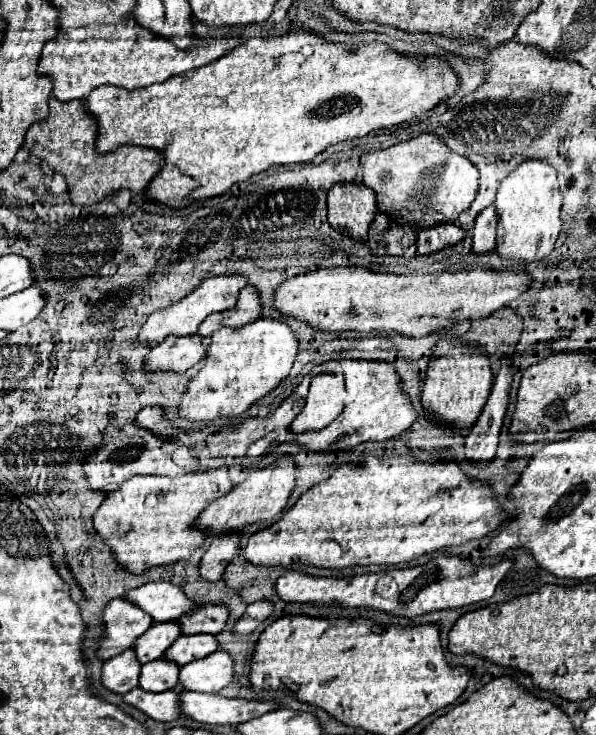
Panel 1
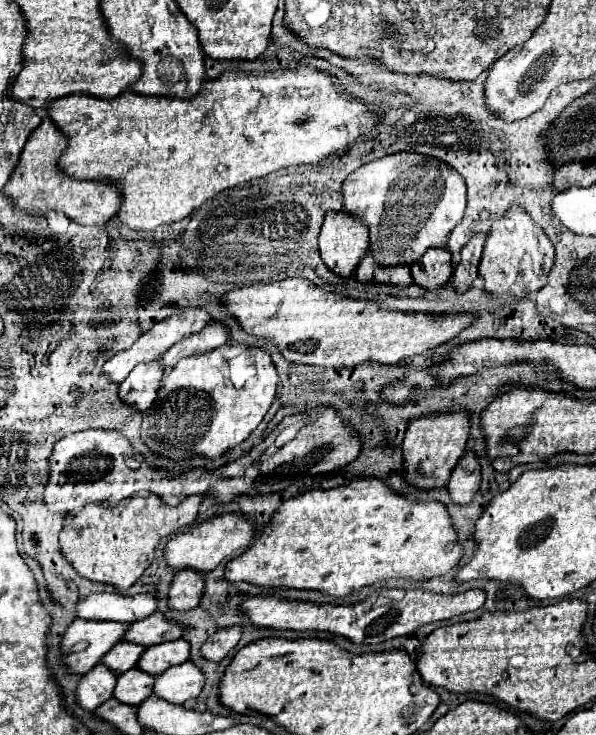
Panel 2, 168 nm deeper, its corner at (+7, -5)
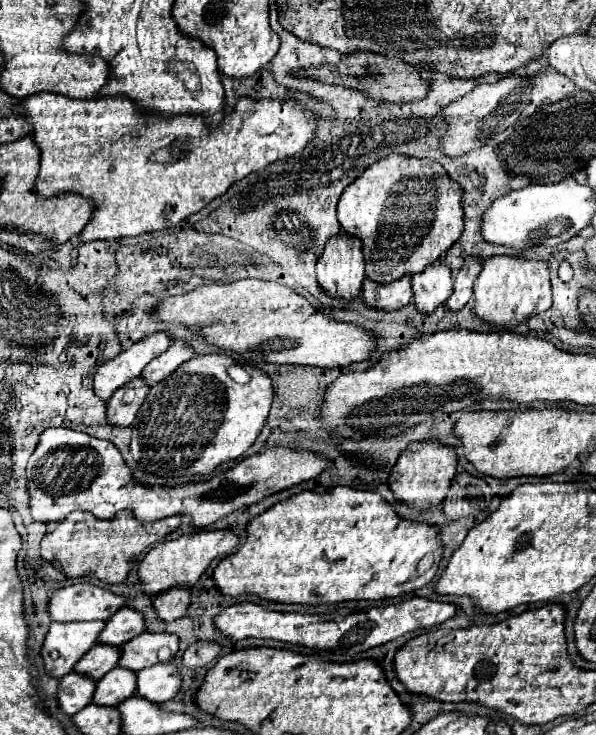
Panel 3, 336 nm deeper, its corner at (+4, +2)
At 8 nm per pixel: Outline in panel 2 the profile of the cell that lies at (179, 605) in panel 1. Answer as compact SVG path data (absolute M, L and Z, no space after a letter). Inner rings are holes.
M89 594L77 600L75 616L83 620L109 620L109 622L137 622L157 612L157 598L153 594Z

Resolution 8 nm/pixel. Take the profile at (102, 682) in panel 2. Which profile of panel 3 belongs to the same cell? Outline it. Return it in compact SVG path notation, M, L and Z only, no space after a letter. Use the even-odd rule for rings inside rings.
M72 671L72 673L68 673L68 677L60 679L58 703L64 713L76 715L80 709L84 709L88 703L92 703L94 691L96 691L96 679Z

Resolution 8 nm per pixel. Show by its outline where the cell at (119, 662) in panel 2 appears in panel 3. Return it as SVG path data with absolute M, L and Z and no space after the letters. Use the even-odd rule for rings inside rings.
M100 643L100 645L94 645L94 649L90 649L88 657L84 657L84 661L80 661L80 665L76 665L74 671L90 675L98 681L108 671L118 667L118 661L120 661L120 647Z

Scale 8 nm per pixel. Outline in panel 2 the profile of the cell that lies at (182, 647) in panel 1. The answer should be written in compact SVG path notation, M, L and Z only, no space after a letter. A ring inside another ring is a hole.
M171 640L165 644L153 644L145 648L145 652L137 660L137 668L157 676L159 672L165 672L169 666L183 664L189 658L189 642L185 640Z

